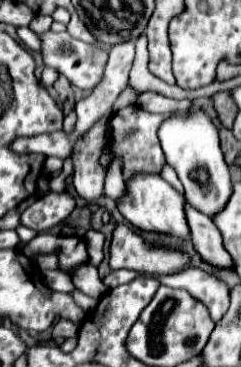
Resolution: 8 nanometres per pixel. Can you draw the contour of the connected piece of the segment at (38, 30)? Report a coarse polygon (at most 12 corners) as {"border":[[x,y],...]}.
{"border":[[35,16],[29,27],[40,35],[53,23],[51,16]]}

